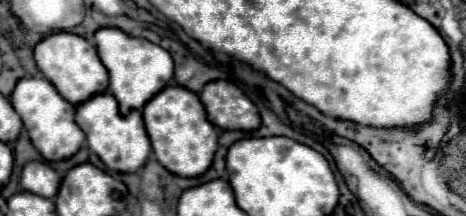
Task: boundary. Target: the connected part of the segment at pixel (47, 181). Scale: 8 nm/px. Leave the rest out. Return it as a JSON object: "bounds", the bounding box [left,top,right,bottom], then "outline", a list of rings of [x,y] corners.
{"bounds":[21,161,61,199],"outline":[[[33,161],[23,167],[21,187],[23,191],[33,191],[35,195],[45,195],[45,199],[53,199],[57,195],[57,187],[61,185],[59,175],[43,161]]]}

